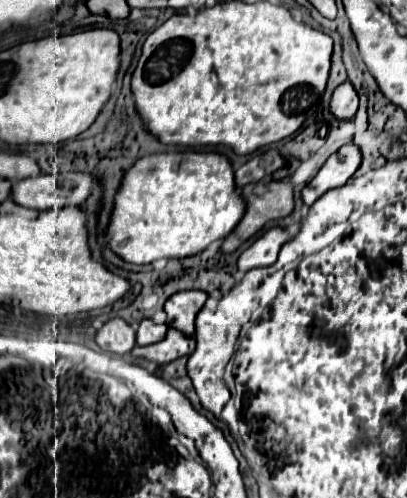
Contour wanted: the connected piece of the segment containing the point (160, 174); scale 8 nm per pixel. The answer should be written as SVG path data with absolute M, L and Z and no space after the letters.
M155 153L141 157L123 177L115 197L115 211L109 225L109 247L129 263L153 263L155 259L191 257L201 253L213 241L225 239L245 213L245 201L235 185L235 173L229 159L221 153Z

